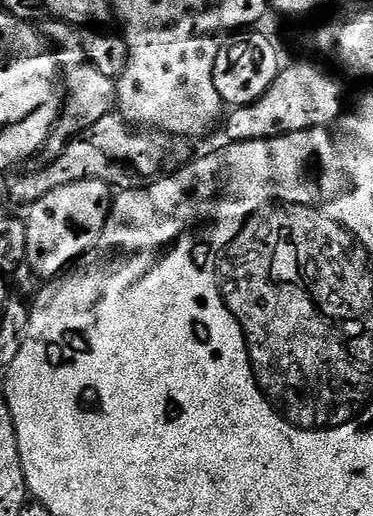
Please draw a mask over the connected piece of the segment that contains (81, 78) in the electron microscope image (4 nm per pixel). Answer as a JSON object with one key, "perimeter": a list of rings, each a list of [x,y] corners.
{"perimeter":[[[42,23],[39,24],[38,30],[56,56],[56,64],[60,66],[62,87],[66,92],[62,99],[58,121],[42,152],[43,158],[50,160],[59,157],[62,149],[66,149],[66,145],[70,145],[70,141],[74,141],[78,133],[90,129],[90,125],[102,121],[102,117],[113,114],[118,100],[115,82],[110,77],[98,73],[98,69],[94,69],[94,65],[84,52],[81,36],[73,28],[66,23]]]}

